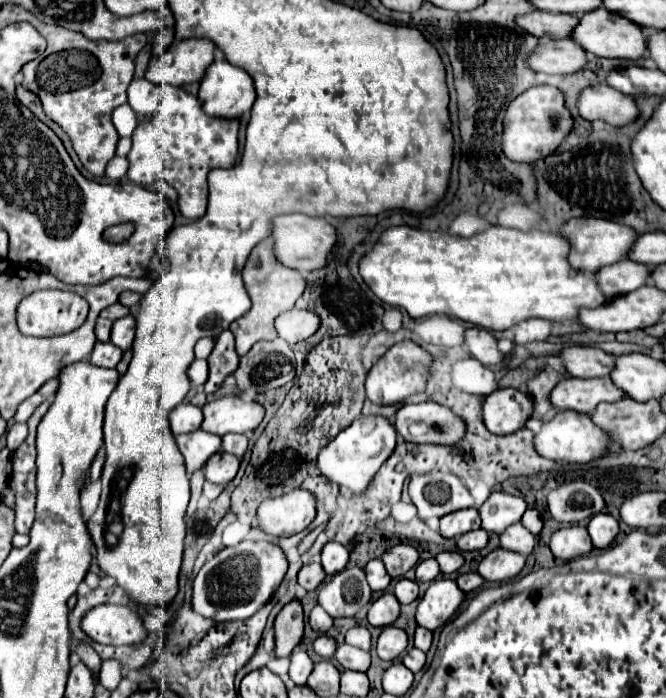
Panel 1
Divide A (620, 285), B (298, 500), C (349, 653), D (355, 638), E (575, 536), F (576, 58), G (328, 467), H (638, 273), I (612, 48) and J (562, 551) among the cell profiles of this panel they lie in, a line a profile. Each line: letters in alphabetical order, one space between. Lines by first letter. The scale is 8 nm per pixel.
A H
B
C
D
E J
F
G
I

